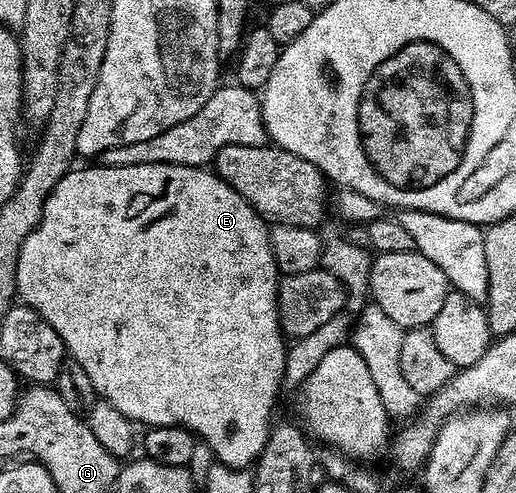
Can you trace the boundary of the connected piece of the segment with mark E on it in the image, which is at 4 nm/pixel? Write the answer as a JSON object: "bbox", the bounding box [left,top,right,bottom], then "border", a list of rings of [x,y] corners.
{"bbox":[16,164,286,470],"border":[[[84,164],[81,170],[73,168],[68,171],[66,176],[62,176],[62,180],[58,180],[54,192],[50,192],[50,196],[46,200],[46,208],[42,212],[42,220],[30,232],[30,236],[26,236],[26,244],[22,244],[22,252],[18,252],[16,293],[23,305],[28,306],[34,312],[38,312],[42,316],[42,320],[46,320],[46,324],[50,324],[50,328],[54,328],[54,332],[58,332],[62,344],[66,347],[67,357],[71,361],[82,364],[82,369],[90,376],[90,381],[94,383],[97,395],[103,401],[114,404],[114,408],[118,408],[118,412],[122,412],[132,423],[139,424],[144,428],[151,428],[153,426],[185,426],[186,429],[191,430],[193,434],[202,439],[203,445],[205,442],[216,453],[215,461],[219,465],[230,466],[234,470],[243,470],[251,467],[260,456],[264,440],[268,436],[270,423],[273,421],[272,409],[276,406],[276,393],[282,390],[284,380],[286,339],[283,330],[280,328],[280,313],[278,312],[278,304],[276,303],[276,293],[280,287],[282,275],[274,264],[274,256],[272,255],[270,240],[268,239],[269,229],[269,223],[260,217],[259,212],[246,199],[238,196],[238,192],[234,192],[234,188],[230,188],[230,184],[226,184],[215,172],[203,166],[183,166],[182,164],[101,166],[99,164]]]}

